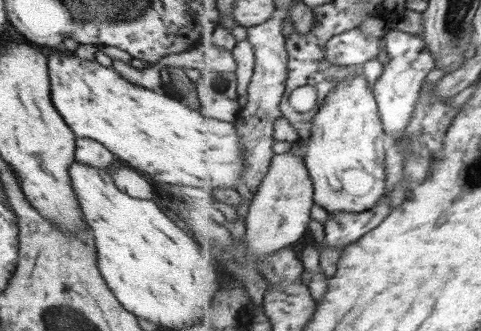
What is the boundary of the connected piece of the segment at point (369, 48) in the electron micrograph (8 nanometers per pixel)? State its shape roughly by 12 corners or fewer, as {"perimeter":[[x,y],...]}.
{"perimeter":[[359,27],[329,40],[325,58],[362,66],[380,56],[381,37]]}

